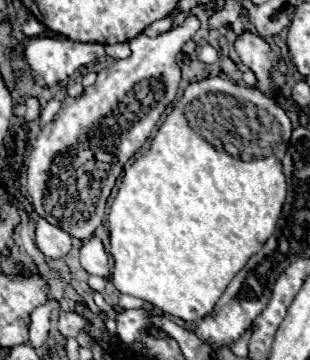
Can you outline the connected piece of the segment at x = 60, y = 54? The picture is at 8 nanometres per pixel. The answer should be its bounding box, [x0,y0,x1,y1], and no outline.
[25,37,105,85]

